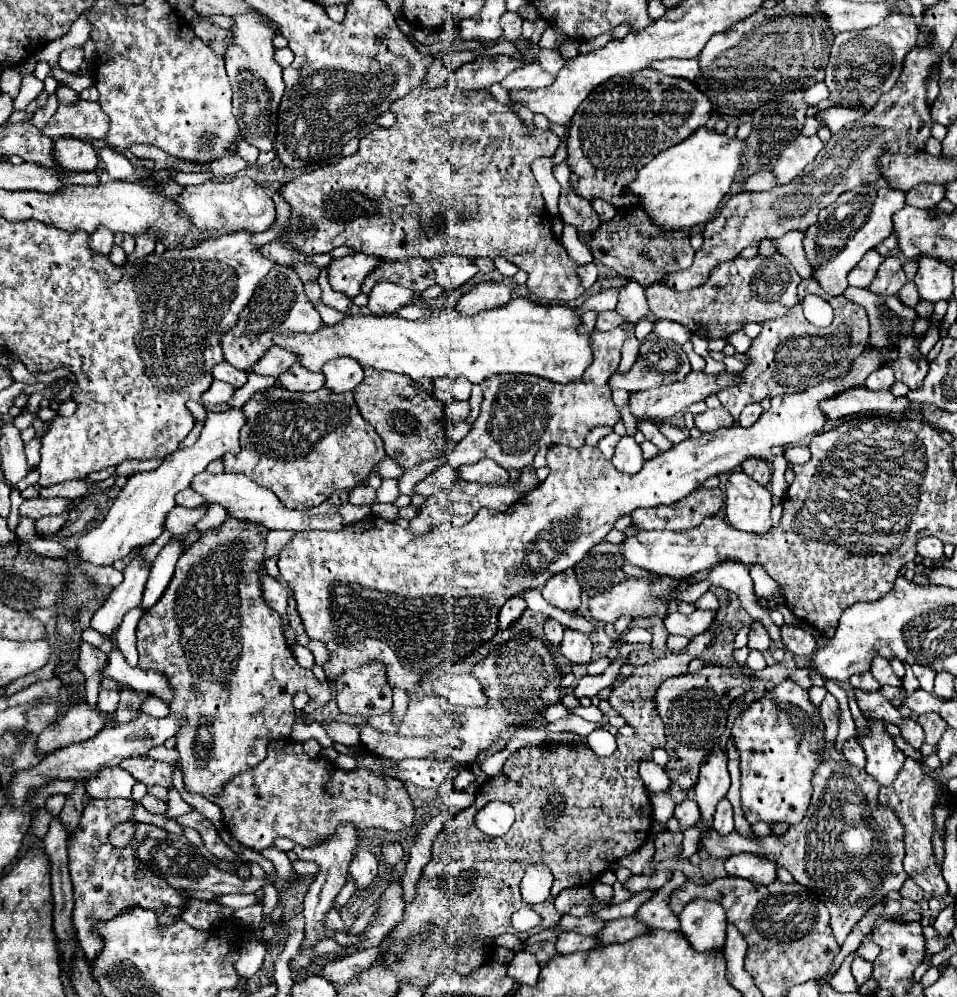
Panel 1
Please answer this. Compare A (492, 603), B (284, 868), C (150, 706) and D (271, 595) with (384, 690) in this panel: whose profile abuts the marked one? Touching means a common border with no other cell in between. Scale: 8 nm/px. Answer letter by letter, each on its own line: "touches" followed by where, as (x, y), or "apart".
A: touches (366, 661)
B: apart
C: apart
D: apart

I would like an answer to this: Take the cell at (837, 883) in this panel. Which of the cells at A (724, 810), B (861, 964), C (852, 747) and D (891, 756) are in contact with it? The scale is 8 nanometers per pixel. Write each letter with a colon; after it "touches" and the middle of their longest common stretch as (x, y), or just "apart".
A: touches (721, 833)
B: apart
C: touches (850, 763)
D: touches (871, 778)

